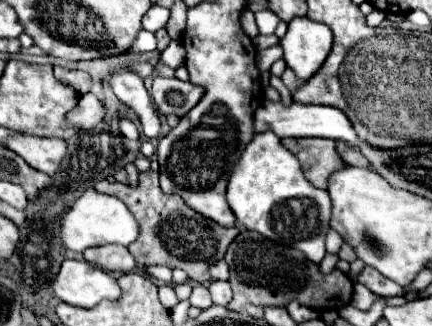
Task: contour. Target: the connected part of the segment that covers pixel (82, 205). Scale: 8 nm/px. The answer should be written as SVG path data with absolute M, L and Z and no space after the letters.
M88 188L62 220L62 244L74 252L84 252L86 248L104 246L104 244L128 246L138 238L138 234L140 234L138 222L124 206L124 202L114 196L96 192L96 188Z

